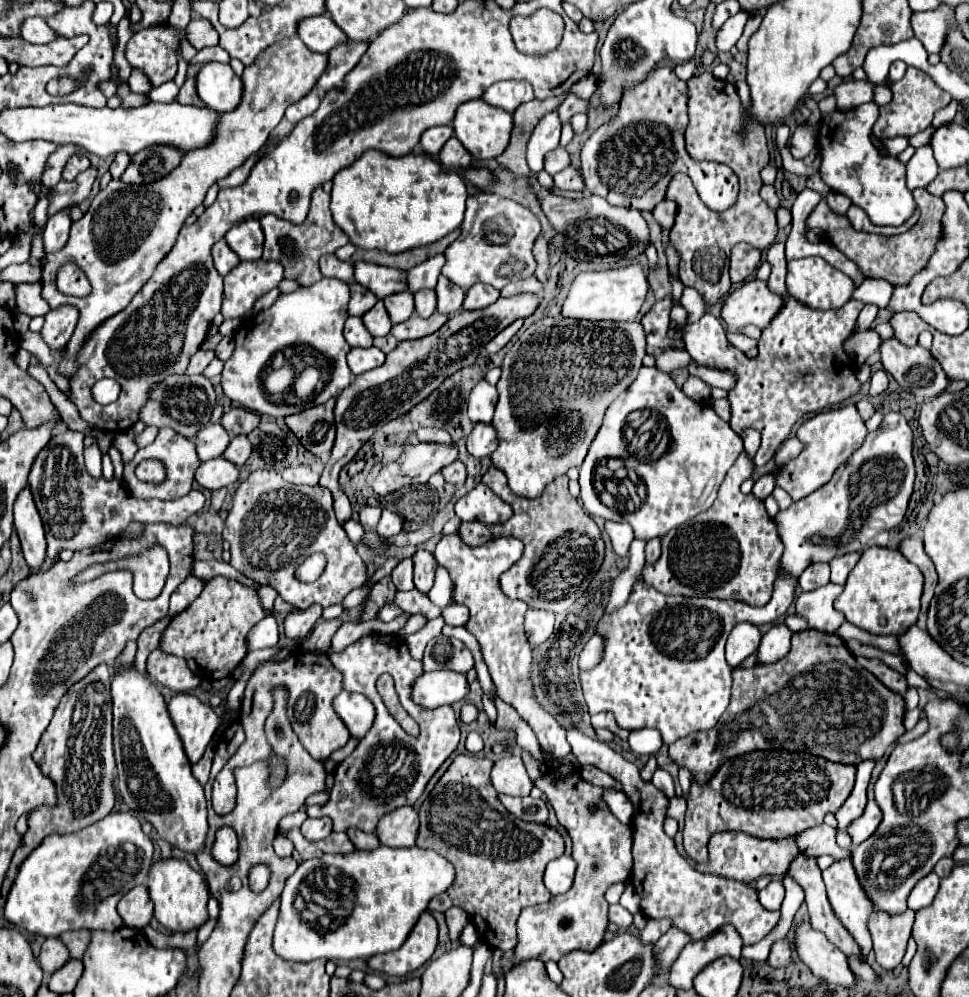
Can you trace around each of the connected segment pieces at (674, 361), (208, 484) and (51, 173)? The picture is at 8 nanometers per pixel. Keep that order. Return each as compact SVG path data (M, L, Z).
M665 349L661 357L657 357L657 369L665 373L673 373L675 369L689 367L691 355L687 351L677 351L677 349Z
M217 457L213 461L205 461L197 467L195 471L195 481L205 487L205 489L219 489L219 487L227 487L231 483L235 483L239 477L239 469L237 465L229 463L223 457Z
M59 147L59 149L47 159L45 173L43 173L43 185L45 185L47 189L51 189L51 187L61 179L61 171L63 171L67 159L69 159L73 153L85 153L85 151L81 151L81 147Z

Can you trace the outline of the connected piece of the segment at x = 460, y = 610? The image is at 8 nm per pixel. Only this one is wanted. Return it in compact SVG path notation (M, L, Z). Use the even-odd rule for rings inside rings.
M449 603L447 607L443 607L441 611L443 619L447 625L465 625L469 619L469 609L465 605L453 605Z

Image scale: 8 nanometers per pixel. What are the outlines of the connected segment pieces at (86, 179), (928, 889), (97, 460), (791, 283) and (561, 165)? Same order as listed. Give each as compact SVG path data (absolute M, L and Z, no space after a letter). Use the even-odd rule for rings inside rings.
M89 167L87 171L83 171L81 175L77 175L77 179L73 181L59 181L53 187L53 197L51 197L51 205L49 205L49 217L55 215L57 211L63 211L65 207L75 207L81 201L85 201L91 193L93 181L95 181L97 171L93 167Z
M929 873L925 879L921 879L909 895L909 909L919 911L923 907L929 907L935 899L937 891L939 891L939 881L941 879L939 879L937 873Z
M97 445L85 449L85 469L93 479L101 479L101 451Z
M803 257L793 259L787 263L787 291L807 307L813 309L837 309L843 307L845 301L851 299L855 293L855 283L845 273L833 269L825 259L821 257Z
M557 147L557 149L549 151L549 155L545 155L545 171L547 171L549 175L559 173L559 171L565 169L565 165L569 165L569 163L571 163L569 153L567 153L565 149L561 149L561 147Z

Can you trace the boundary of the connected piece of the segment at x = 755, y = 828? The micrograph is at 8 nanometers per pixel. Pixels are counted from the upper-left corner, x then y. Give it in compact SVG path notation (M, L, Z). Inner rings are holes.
M755 751L751 755L727 761L705 787L697 787L695 783L691 783L683 829L685 851L697 863L707 863L709 837L717 831L745 831L761 839L785 839L801 833L807 827L821 825L823 817L827 813L837 813L837 809L849 797L855 783L855 773L854 765L831 763L827 759L813 757L807 753L787 751Z

